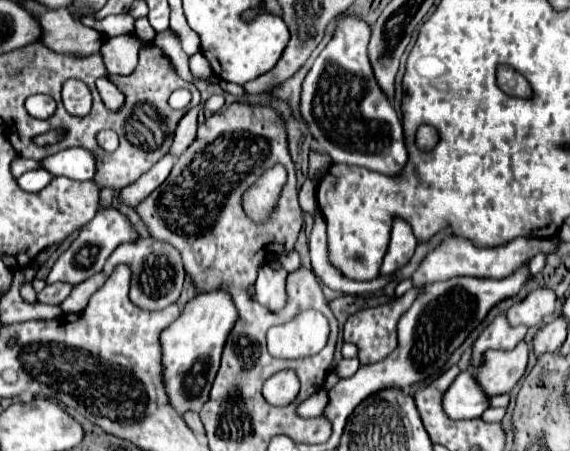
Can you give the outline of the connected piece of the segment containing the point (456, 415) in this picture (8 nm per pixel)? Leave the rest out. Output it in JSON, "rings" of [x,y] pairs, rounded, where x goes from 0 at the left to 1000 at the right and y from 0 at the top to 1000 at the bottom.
{"rings":[[[825,820],[807,825],[789,860],[775,878],[775,909],[793,931],[828,931],[842,927],[856,905],[856,882],[839,865]]]}

